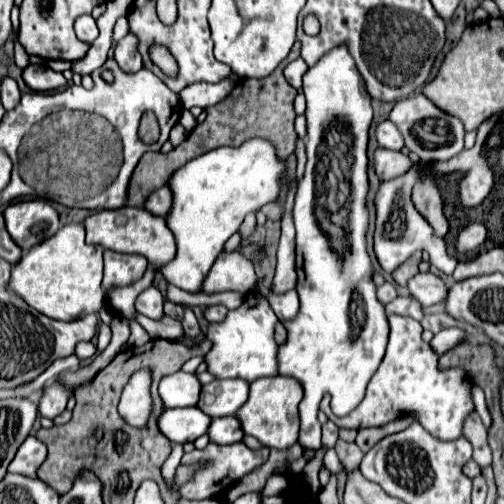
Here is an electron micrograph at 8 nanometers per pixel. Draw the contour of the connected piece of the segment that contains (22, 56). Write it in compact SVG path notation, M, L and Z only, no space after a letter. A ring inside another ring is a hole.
M14 31L12 35L14 35L14 49L16 49L16 65L18 65L20 69L24 69L24 67L30 65L30 55L28 55L26 49L22 47L22 43L18 41L18 33Z

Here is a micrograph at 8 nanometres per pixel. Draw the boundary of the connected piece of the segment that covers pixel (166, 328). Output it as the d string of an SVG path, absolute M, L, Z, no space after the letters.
M138 315L138 321L144 325L144 329L148 329L148 333L154 339L170 339L172 341L184 333L182 323L174 317L164 317L160 321L154 321L154 319L148 319L144 315Z

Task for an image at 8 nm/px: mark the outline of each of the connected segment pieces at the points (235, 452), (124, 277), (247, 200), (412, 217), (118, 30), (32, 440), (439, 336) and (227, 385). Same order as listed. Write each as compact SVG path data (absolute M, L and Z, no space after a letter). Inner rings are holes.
M208 443L206 449L194 449L190 453L184 453L182 457L182 463L186 465L194 465L198 461L210 461L204 469L200 469L192 481L188 481L180 491L182 491L182 497L184 499L208 499L210 495L216 495L216 493L222 493L226 489L230 489L232 483L236 483L238 479L242 479L246 473L250 473L254 467L262 465L266 459L268 459L268 447L262 447L262 449L250 449L248 445L244 443L234 443L234 445L214 445L214 443Z
M104 251L104 289L112 285L130 285L146 271L146 257Z
M260 137L248 139L240 147L218 147L214 151L208 151L206 155L200 155L200 157L188 161L188 165L180 167L172 175L172 181L170 181L170 189L176 197L176 205L172 207L172 213L168 213L168 217L166 217L168 227L176 235L178 253L176 253L174 261L170 261L168 265L164 265L160 269L164 273L164 279L188 293L200 293L210 267L214 265L216 257L224 251L224 243L238 231L238 227L242 225L242 221L248 213L256 213L264 205L268 205L280 197L286 179L288 179L286 161L278 157L272 141L260 139Z
M414 173L390 181L382 181L376 199L376 231L374 231L376 257L386 273L394 273L414 251L426 251L430 255L430 263L438 267L442 273L450 275L458 261L448 255L446 239L436 237L432 225L414 207L412 187L414 187Z
M126 15L120 17L114 25L114 31L112 31L112 45L116 45L120 41L120 37L126 37L128 35L128 19Z
M28 435L26 441L20 445L16 457L8 465L8 471L18 473L18 475L36 477L36 469L42 465L44 459L46 459L44 443L38 441L34 435Z
M448 327L448 329L442 329L440 333L436 333L436 335L432 337L430 345L432 345L432 349L434 349L438 355L442 355L442 353L446 353L448 349L452 349L454 345L458 345L458 343L464 341L464 339L466 339L466 333L464 333L462 329Z
M216 379L204 385L198 407L210 417L236 415L238 409L248 401L250 383L244 379Z

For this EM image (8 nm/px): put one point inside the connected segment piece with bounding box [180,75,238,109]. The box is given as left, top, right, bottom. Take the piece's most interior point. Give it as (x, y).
(202, 94)

